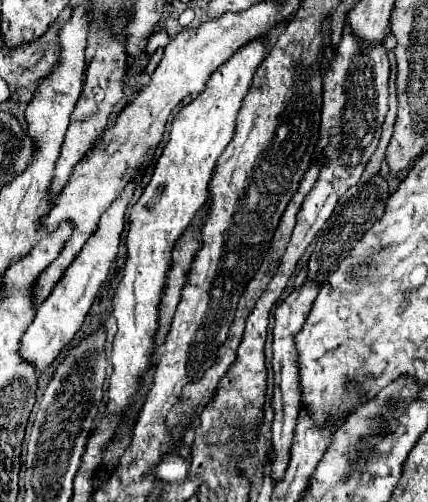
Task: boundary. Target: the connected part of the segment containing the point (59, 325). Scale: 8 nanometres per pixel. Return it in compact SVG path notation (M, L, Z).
M128 185L128 189L122 193L122 197L118 197L116 203L102 215L96 233L84 245L82 253L66 269L64 277L56 283L50 297L40 305L40 309L36 309L36 317L30 323L30 327L26 329L24 337L20 339L20 347L18 347L22 361L30 363L36 369L36 373L46 371L60 357L64 347L74 339L74 335L82 327L86 313L90 311L90 307L100 291L100 285L106 281L108 269L110 269L112 261L116 259L120 235L124 229L124 215L126 215L128 201L132 199L132 193L134 193L134 185Z

